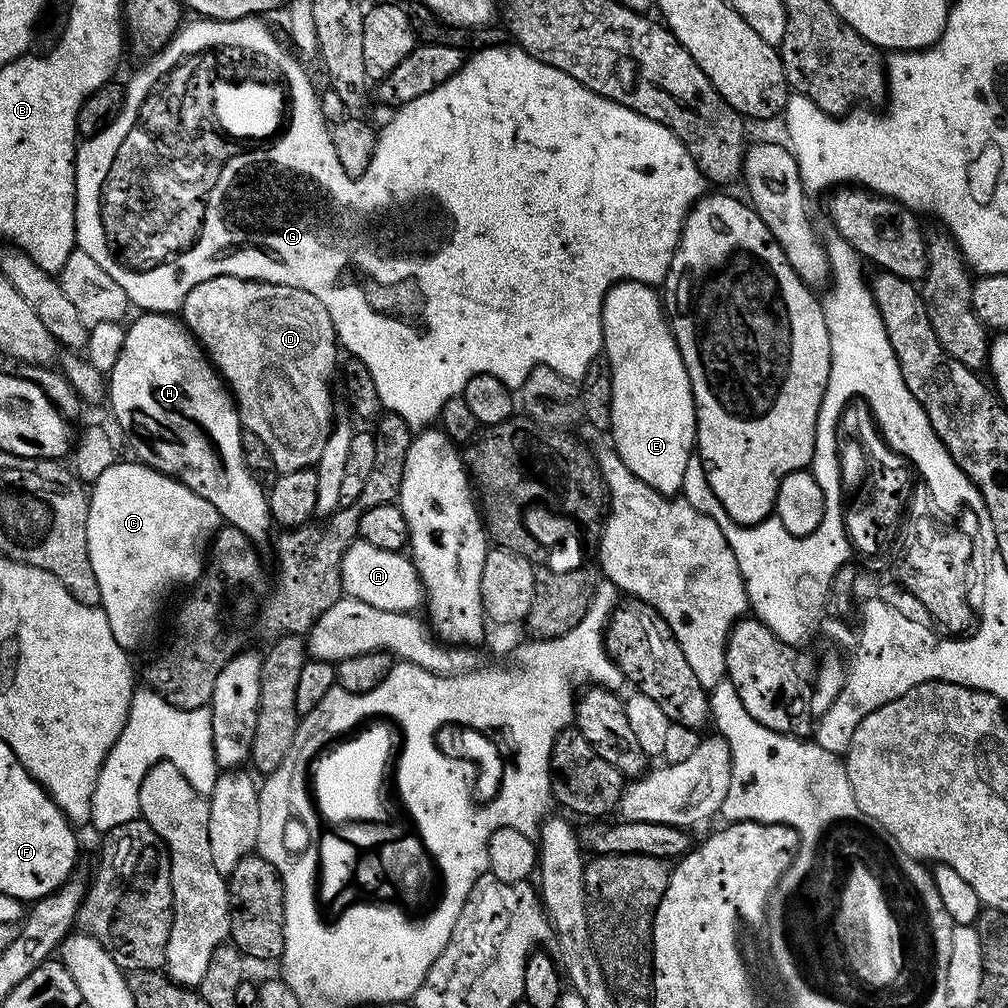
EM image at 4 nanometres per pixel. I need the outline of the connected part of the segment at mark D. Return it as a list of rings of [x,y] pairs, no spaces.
[[[215,276],[206,282],[198,282],[186,294],[182,309],[182,320],[189,332],[196,337],[201,348],[204,349],[207,359],[211,361],[217,372],[220,373],[225,385],[230,389],[230,395],[235,403],[236,411],[240,413],[241,425],[248,432],[258,434],[266,446],[270,446],[272,455],[272,466],[277,473],[298,471],[303,468],[312,468],[322,458],[322,450],[326,450],[326,438],[332,432],[334,417],[332,417],[332,392],[328,389],[327,372],[331,370],[332,363],[336,360],[338,353],[338,341],[336,331],[330,322],[330,314],[310,294],[301,288],[286,286],[285,284],[271,284],[261,280],[247,280],[237,276]]]

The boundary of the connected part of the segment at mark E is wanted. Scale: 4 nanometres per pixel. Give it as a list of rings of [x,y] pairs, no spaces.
[[[621,280],[620,283],[614,284],[608,289],[608,293],[603,298],[602,307],[598,312],[598,320],[604,323],[604,352],[608,355],[608,357],[606,357],[606,363],[612,370],[611,447],[622,458],[624,465],[626,465],[635,476],[642,478],[642,482],[646,482],[646,486],[658,490],[663,496],[675,497],[683,486],[686,462],[694,455],[694,449],[696,447],[696,403],[692,397],[692,387],[690,386],[690,378],[686,374],[684,359],[678,350],[676,340],[672,337],[672,330],[666,319],[661,293],[651,284],[643,284],[637,280]]]

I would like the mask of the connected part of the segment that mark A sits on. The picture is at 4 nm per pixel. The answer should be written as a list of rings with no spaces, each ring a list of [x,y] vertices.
[[[357,538],[344,552],[340,570],[343,595],[370,602],[370,606],[378,606],[378,610],[411,613],[419,604],[421,607],[425,603],[420,575],[403,551],[378,550],[378,546],[370,546],[370,542]]]

